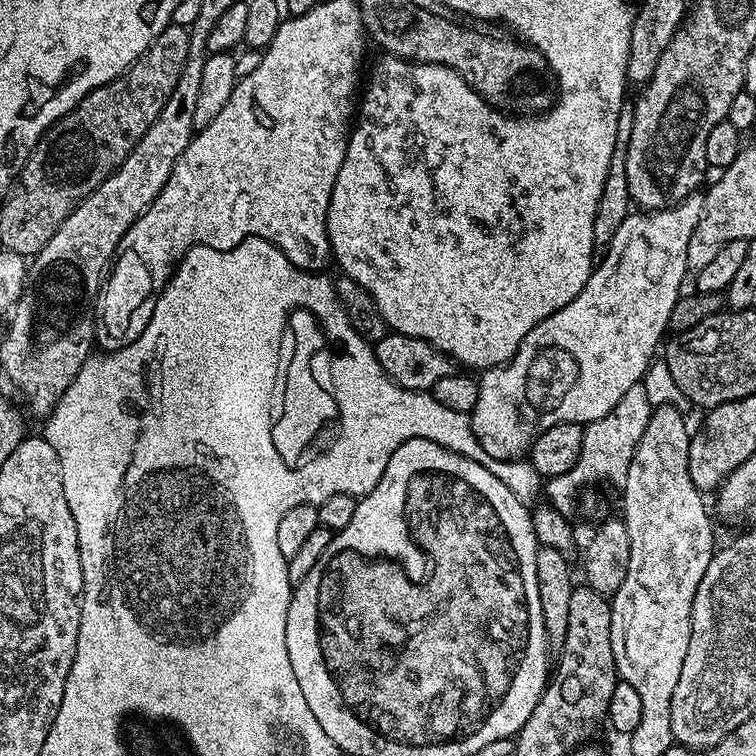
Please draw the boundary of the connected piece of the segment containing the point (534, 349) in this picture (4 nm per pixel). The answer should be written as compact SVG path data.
M693 194L673 208L661 208L659 212L640 210L628 215L622 226L618 226L618 234L608 243L604 261L593 267L592 277L582 286L582 294L562 306L562 310L550 314L550 318L538 322L522 338L522 346L518 346L507 364L487 369L479 377L478 402L470 419L474 434L488 456L494 460L519 460L542 430L559 424L585 426L604 418L630 386L645 379L652 355L655 352L657 355L665 339L664 332L669 331L670 310L680 301L684 276L689 275L686 246L690 246L690 234L698 226L703 205L703 195Z

